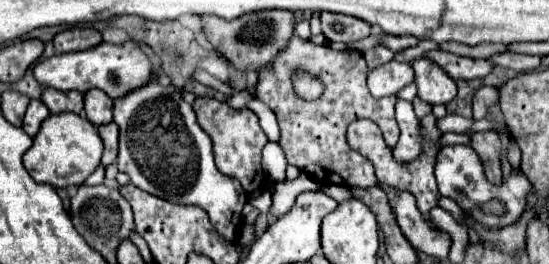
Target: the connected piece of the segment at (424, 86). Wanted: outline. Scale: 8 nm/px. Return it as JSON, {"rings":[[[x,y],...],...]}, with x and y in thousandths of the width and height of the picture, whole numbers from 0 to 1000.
{"rings":[[[763,220],[752,242],[756,318],[763,333],[763,371],[785,402],[818,394],[832,364],[832,318],[821,303],[796,242],[778,220]]]}

